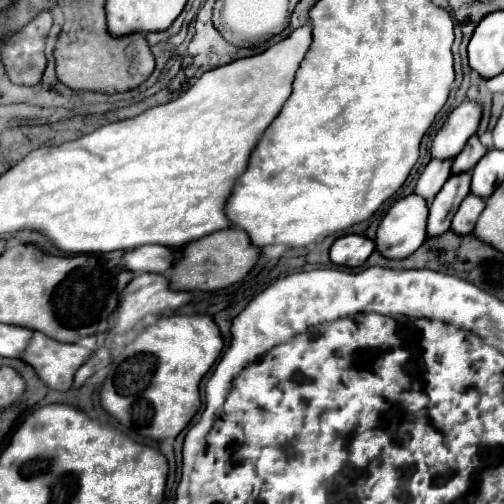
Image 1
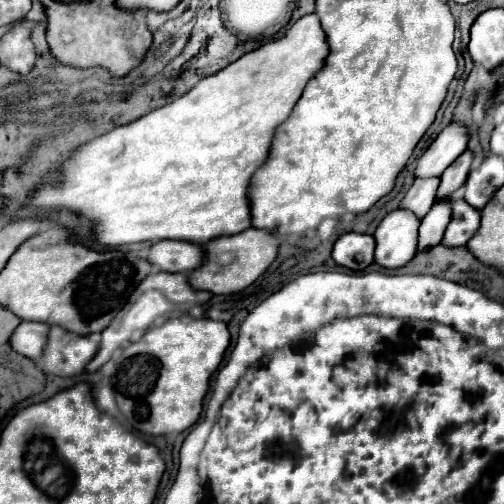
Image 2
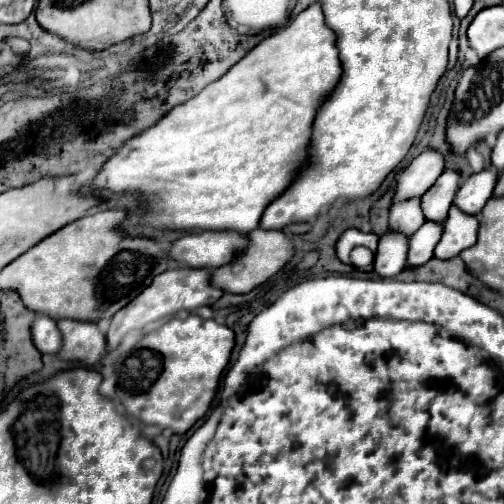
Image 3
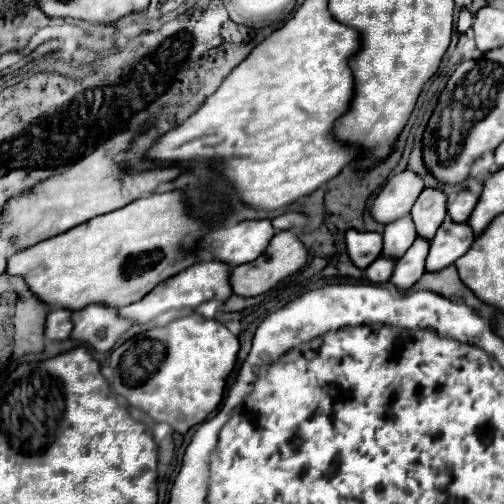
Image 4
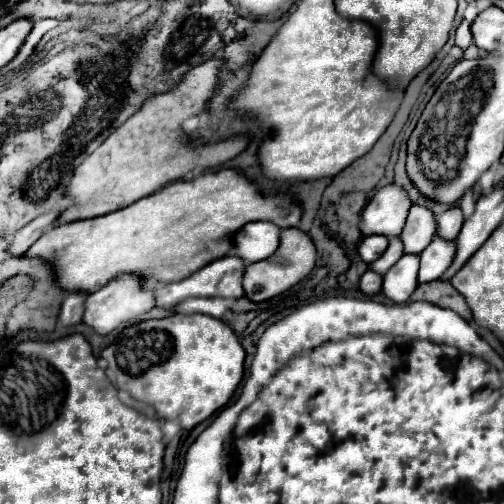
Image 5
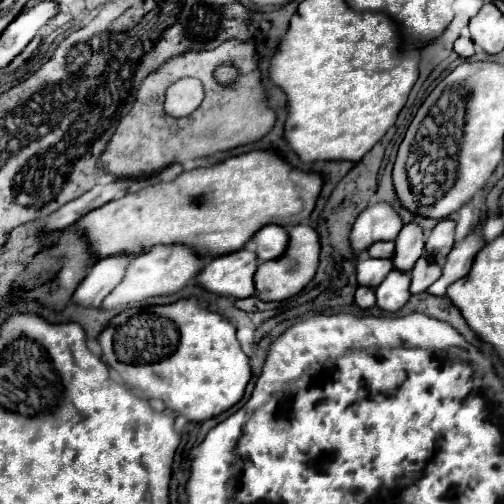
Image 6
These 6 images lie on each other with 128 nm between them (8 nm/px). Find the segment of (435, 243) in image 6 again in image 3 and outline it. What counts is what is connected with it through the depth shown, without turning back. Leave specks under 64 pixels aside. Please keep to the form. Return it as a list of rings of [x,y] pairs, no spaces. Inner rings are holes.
[[[490,168],[468,176],[458,188],[454,204],[466,214],[478,214],[484,208],[484,204],[492,198],[496,180],[498,180],[498,172]]]

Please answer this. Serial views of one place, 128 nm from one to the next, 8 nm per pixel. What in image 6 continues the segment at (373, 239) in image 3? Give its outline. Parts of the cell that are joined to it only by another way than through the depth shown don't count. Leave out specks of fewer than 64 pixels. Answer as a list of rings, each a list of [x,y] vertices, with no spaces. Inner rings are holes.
[[[378,242],[366,250],[370,258],[392,258],[394,256],[394,242]]]

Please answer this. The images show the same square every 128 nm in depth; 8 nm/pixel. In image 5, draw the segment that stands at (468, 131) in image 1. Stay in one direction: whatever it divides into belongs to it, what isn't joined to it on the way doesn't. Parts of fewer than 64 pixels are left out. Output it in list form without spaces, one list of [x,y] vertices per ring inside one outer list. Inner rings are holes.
[[[398,184],[380,188],[362,212],[364,226],[370,226],[370,234],[398,236],[404,228],[412,202],[408,192]]]

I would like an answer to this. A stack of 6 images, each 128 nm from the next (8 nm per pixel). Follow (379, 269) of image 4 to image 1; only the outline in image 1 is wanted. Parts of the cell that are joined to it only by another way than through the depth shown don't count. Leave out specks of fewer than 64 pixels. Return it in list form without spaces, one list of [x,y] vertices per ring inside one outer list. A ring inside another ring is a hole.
[[[410,194],[386,212],[376,232],[376,248],[386,258],[410,256],[426,240],[426,226],[428,204]]]

